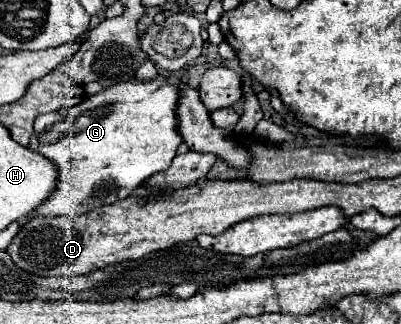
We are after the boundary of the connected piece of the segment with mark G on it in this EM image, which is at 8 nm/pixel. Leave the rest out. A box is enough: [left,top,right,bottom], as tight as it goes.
[25,76,183,220]

